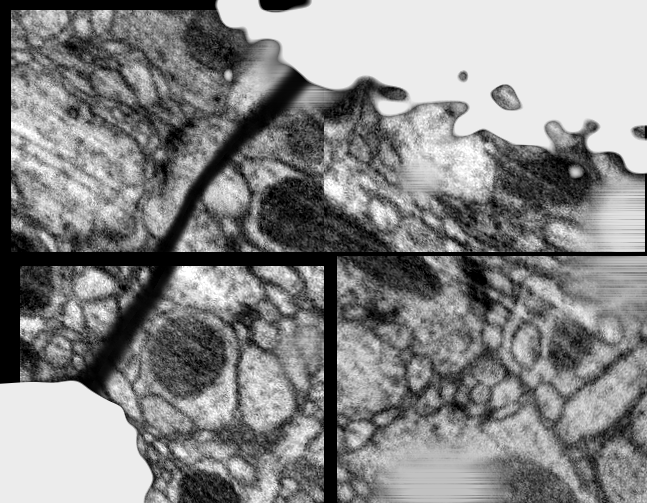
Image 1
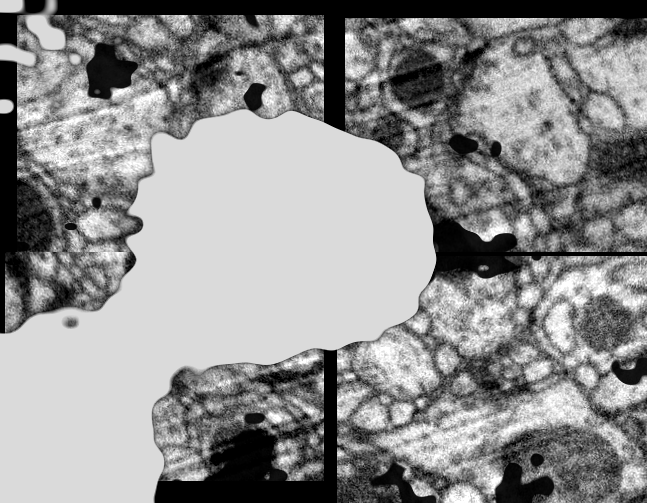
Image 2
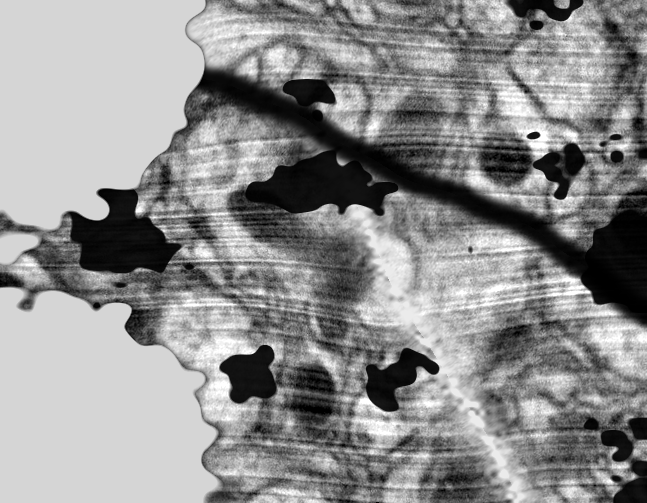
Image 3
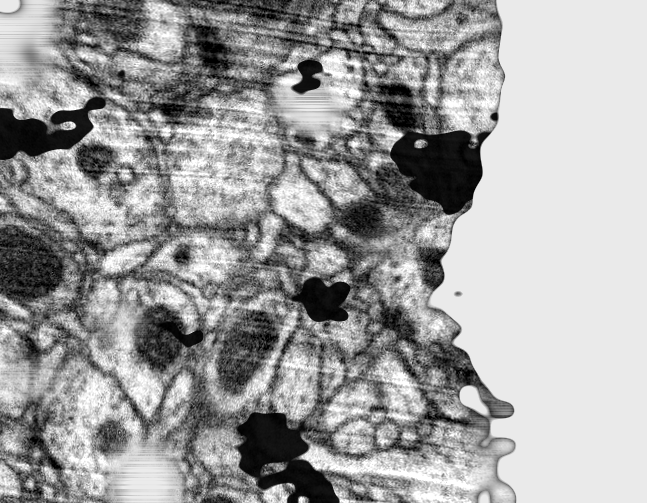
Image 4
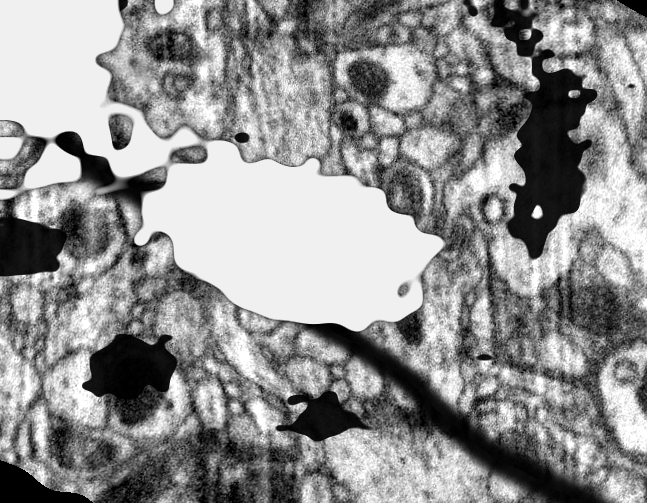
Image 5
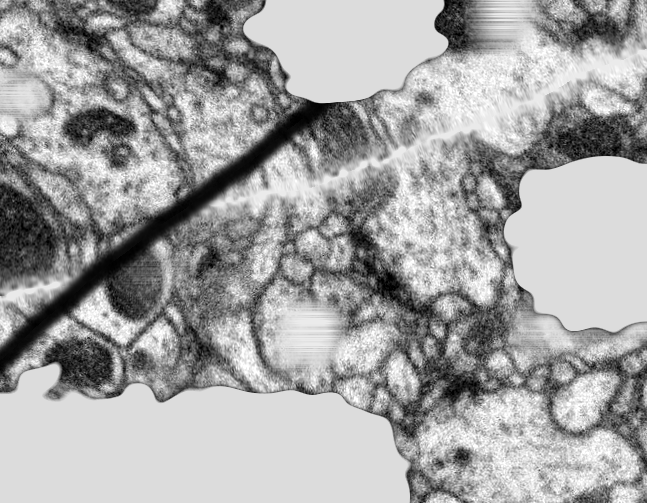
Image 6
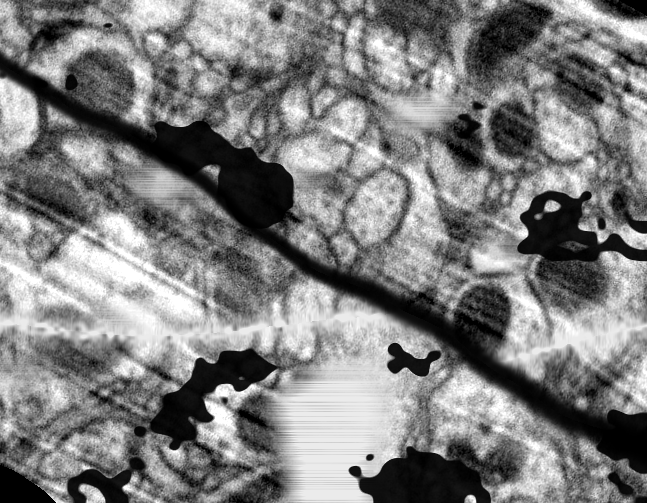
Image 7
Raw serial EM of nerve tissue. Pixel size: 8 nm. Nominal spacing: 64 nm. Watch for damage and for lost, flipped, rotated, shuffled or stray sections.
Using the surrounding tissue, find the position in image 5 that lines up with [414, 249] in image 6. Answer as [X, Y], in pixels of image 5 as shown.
[385, 337]

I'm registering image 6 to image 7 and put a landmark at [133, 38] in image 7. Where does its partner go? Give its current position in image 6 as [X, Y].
[585, 365]

